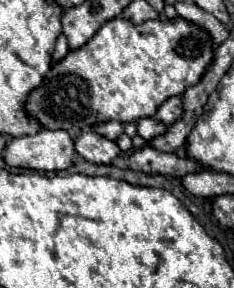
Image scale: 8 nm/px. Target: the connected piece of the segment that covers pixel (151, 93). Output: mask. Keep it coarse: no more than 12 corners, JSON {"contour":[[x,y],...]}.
{"contour":[[113,18],[31,92],[49,130],[137,122],[203,78],[211,34]]}

